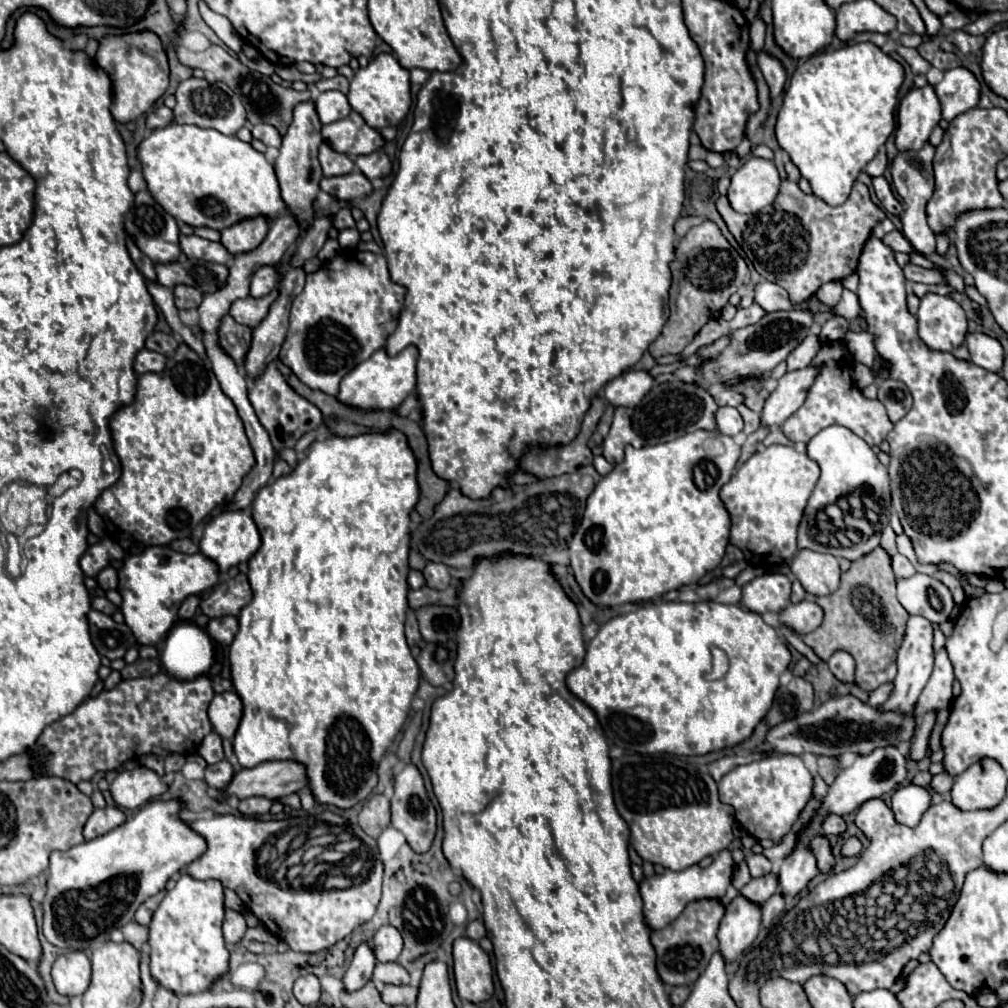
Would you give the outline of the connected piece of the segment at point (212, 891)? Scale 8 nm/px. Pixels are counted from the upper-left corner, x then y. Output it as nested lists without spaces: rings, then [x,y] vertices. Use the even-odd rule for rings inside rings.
[[[182,875],[152,915],[148,945],[152,979],[176,995],[210,991],[230,969],[230,951],[222,933],[224,893],[220,881],[198,881]]]

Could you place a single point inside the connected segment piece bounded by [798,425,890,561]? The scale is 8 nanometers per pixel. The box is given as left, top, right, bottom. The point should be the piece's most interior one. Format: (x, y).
(847, 462)

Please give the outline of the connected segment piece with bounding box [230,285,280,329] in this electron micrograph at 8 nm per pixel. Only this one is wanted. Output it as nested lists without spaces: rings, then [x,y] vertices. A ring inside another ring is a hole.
[[[280,285],[274,287],[274,291],[266,297],[260,297],[260,299],[254,299],[254,297],[246,297],[246,299],[238,299],[232,303],[230,307],[230,315],[242,323],[242,325],[248,325],[250,329],[258,327],[258,323],[262,323],[262,319],[268,315],[270,311],[270,305],[274,303],[274,299],[278,297],[278,291],[280,291]]]

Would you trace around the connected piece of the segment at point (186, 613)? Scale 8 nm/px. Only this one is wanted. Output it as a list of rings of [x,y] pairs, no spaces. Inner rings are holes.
[[[192,595],[192,597],[188,597],[184,603],[182,603],[182,607],[180,607],[180,611],[178,611],[178,615],[180,617],[184,617],[184,619],[192,619],[194,617],[194,613],[196,613],[196,609],[200,607],[200,597],[198,595]]]

